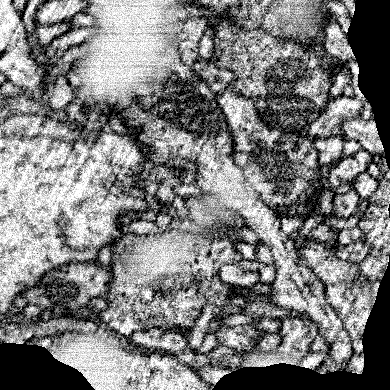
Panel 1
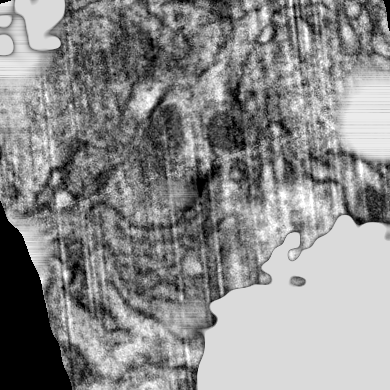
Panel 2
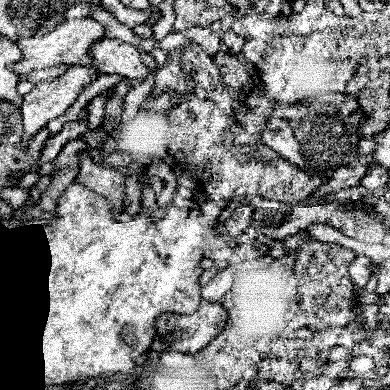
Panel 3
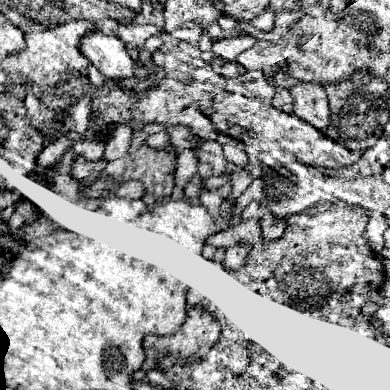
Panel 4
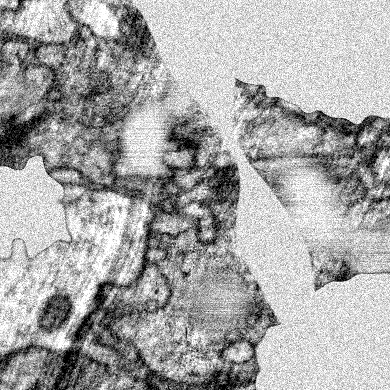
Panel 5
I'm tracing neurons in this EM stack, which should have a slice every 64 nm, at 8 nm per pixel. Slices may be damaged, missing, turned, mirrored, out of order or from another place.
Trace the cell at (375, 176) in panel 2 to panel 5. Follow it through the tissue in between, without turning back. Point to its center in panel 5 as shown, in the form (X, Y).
(150, 291)

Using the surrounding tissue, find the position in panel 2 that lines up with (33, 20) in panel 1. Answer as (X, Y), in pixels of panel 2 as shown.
(128, 318)

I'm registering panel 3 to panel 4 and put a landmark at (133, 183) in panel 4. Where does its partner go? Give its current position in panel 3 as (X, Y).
(99, 199)

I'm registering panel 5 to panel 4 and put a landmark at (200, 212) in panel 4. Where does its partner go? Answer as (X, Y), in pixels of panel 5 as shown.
(144, 202)

